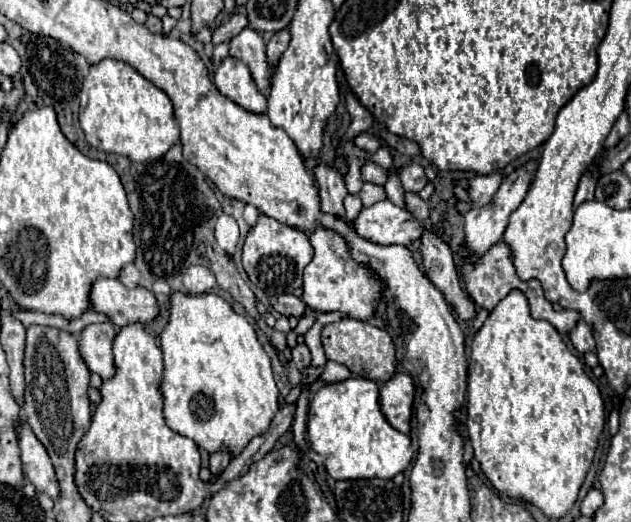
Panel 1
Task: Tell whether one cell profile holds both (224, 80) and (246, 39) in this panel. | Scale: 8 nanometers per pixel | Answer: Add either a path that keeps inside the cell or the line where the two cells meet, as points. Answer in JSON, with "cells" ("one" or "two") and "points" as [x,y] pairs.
{"cells":"two","points":[[229,55],[235,58],[239,58],[239,60],[242,60],[249,67],[252,79],[255,81],[257,88],[262,93],[267,94]]}

